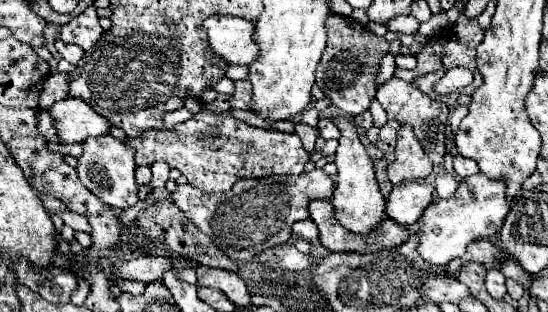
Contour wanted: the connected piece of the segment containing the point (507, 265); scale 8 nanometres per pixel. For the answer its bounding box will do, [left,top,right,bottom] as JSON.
[500,257,530,285]

